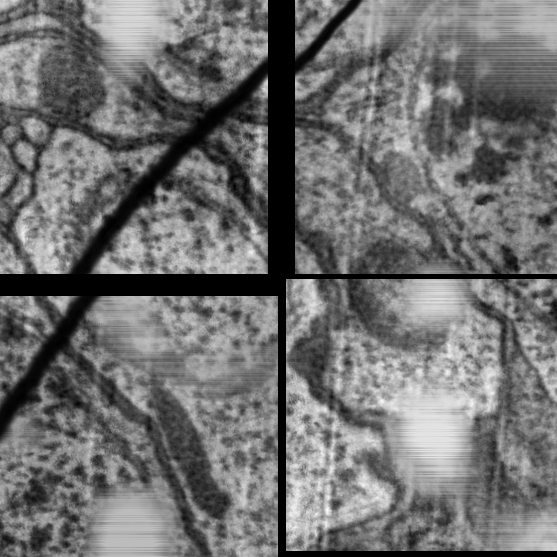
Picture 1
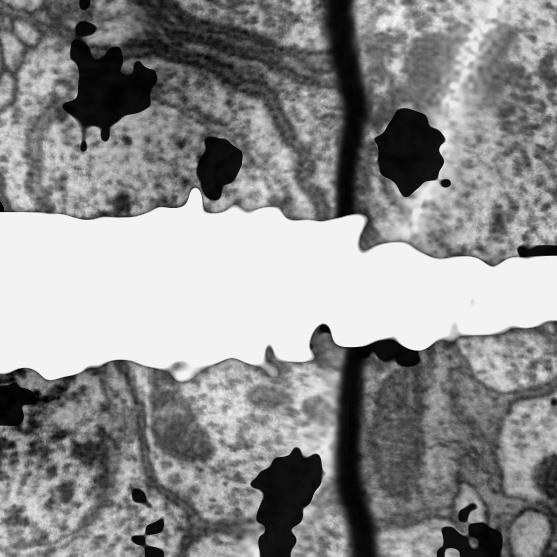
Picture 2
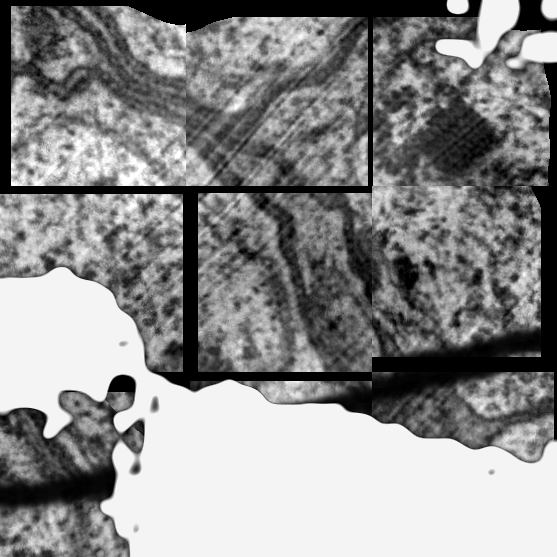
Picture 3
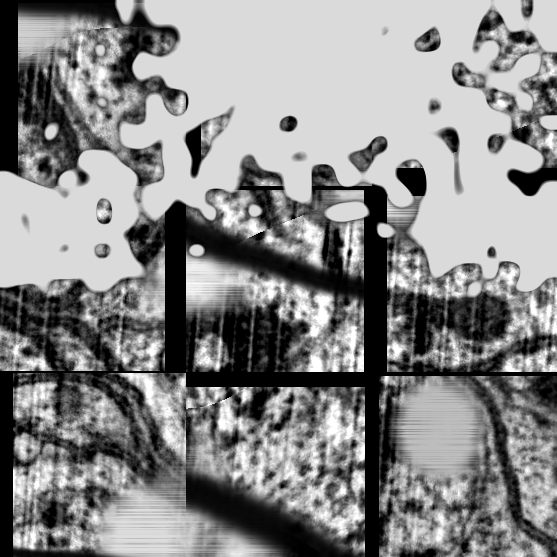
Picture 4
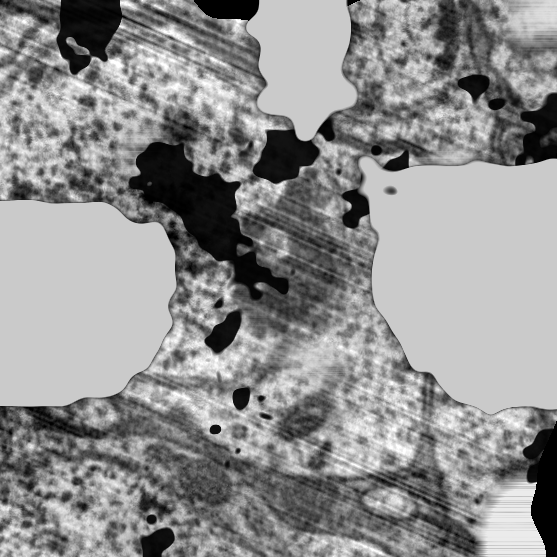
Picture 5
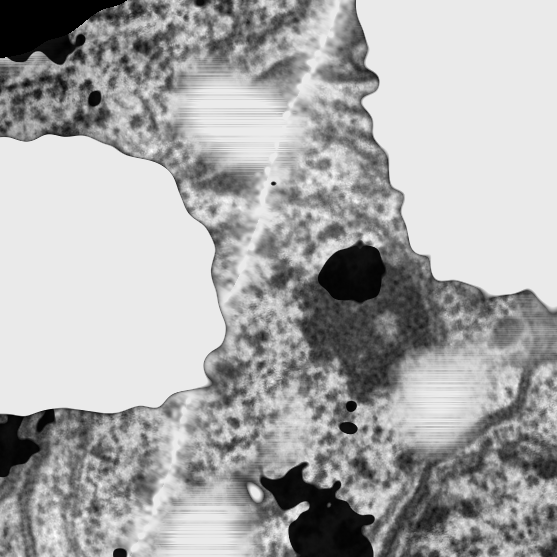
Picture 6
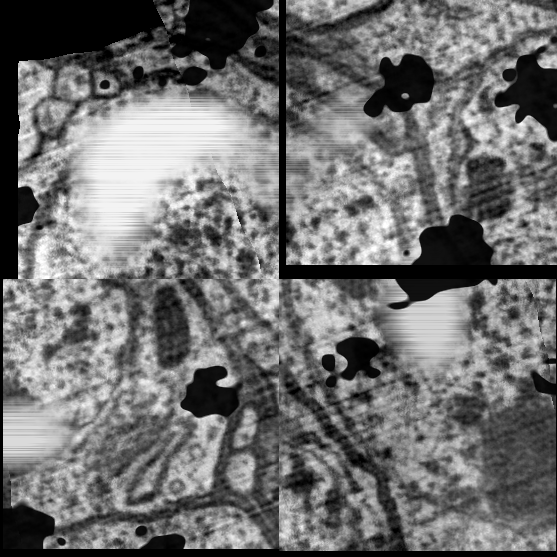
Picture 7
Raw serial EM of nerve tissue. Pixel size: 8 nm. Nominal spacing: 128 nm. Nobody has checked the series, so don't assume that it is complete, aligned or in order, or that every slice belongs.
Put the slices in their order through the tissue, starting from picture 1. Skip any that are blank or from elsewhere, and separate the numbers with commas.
1, 2, 3, 4, 5, 6, 7

